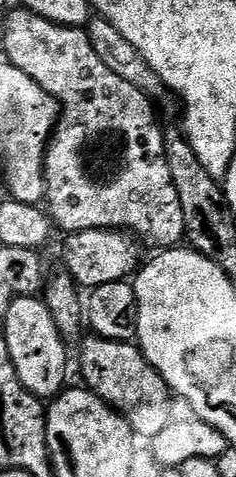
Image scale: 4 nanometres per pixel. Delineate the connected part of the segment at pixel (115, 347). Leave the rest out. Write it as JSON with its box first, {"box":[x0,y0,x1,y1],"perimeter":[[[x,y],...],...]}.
{"box":[79,334,173,438],"perimeter":[[[94,334],[82,341],[79,364],[83,367],[82,383],[120,416],[129,422],[136,437],[154,438],[169,426],[173,393],[158,370],[143,357],[138,343],[125,340],[106,340]]]}

